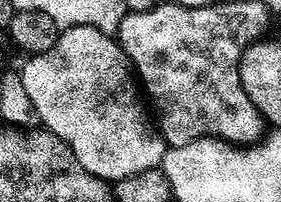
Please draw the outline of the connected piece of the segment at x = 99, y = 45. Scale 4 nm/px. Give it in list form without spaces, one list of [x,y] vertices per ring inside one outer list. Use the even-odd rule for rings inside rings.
[[[95,26],[66,27],[64,31],[58,35],[55,46],[51,46],[51,50],[30,55],[26,60],[29,61],[23,66],[20,65],[19,71],[23,86],[27,89],[27,98],[31,98],[31,102],[33,103],[33,111],[36,119],[40,121],[44,127],[48,128],[50,132],[55,133],[55,135],[72,150],[75,154],[75,158],[79,162],[79,166],[83,170],[97,175],[99,179],[108,182],[116,182],[123,178],[127,178],[127,174],[139,174],[139,170],[151,170],[160,165],[161,159],[165,156],[167,147],[165,139],[161,137],[160,131],[151,123],[150,117],[148,120],[148,118],[145,117],[144,110],[137,105],[138,89],[136,87],[134,87],[135,89],[128,88],[128,86],[125,85],[125,68],[127,72],[127,69],[130,67],[130,62],[129,59],[125,57],[125,52],[121,48],[121,45],[117,43],[116,39],[114,39],[110,33],[100,32]]]

